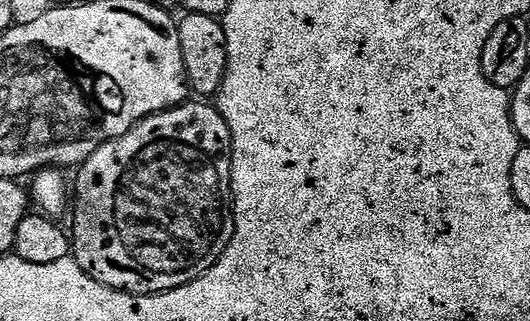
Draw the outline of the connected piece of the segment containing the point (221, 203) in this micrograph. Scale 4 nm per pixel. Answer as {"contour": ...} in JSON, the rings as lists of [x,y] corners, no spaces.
{"contour":[[[185,102],[165,112],[159,112],[140,120],[122,138],[114,138],[90,158],[79,165],[76,176],[76,213],[72,216],[72,228],[70,224],[70,235],[72,238],[73,260],[82,266],[87,276],[92,276],[94,282],[98,282],[107,288],[113,288],[115,292],[128,292],[132,296],[151,296],[153,292],[169,292],[171,288],[182,286],[210,270],[222,258],[230,238],[234,234],[234,222],[232,221],[232,135],[222,118],[222,114],[211,103],[196,102],[192,104]]]}

